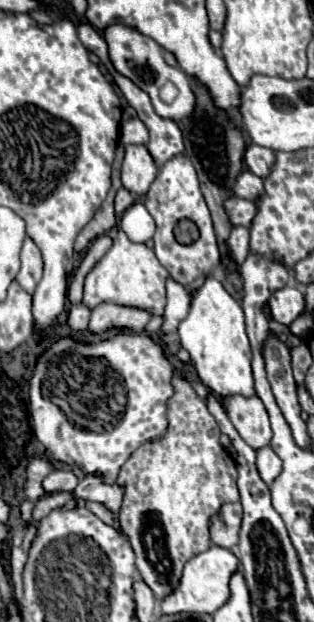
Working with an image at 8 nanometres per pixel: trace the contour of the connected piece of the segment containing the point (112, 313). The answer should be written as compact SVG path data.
M100 303L98 307L92 309L90 325L88 329L92 333L102 333L110 327L128 327L132 331L144 331L146 323L154 315L146 309L138 307L124 307L124 305L114 305L114 303Z

